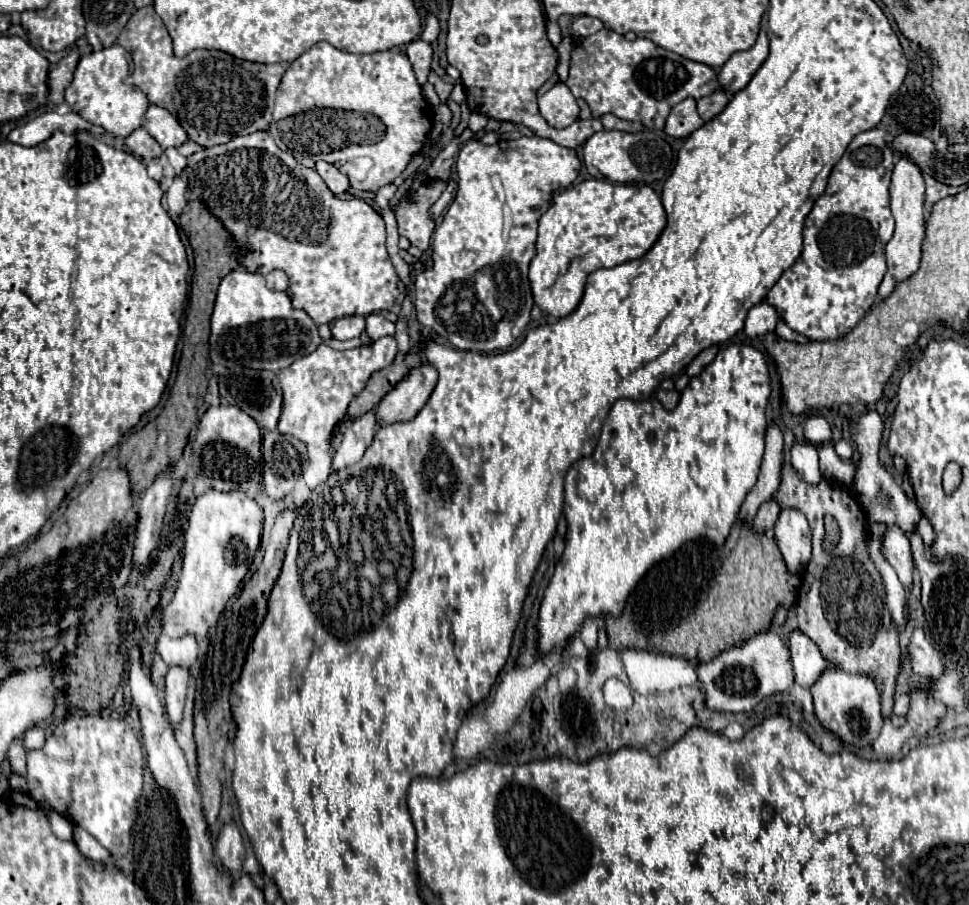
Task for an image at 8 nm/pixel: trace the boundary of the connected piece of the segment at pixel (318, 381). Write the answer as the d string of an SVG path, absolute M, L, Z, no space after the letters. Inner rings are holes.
M381 337L371 347L359 347L349 351L335 351L327 343L321 343L313 353L297 359L295 363L279 371L279 381L283 389L283 411L277 429L283 435L293 435L307 443L309 469L305 471L303 477L309 489L315 489L329 477L331 431L335 423L339 423L341 417L345 415L351 397L355 397L355 393L363 389L365 381L373 371L391 365L395 355L397 355L395 337Z

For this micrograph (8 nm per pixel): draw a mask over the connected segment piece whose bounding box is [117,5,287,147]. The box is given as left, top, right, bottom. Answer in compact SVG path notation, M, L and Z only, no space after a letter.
M153 5L141 7L131 15L131 19L123 27L117 43L123 49L127 49L131 53L131 59L133 59L133 71L127 77L127 81L131 81L131 85L139 87L151 103L167 109L169 113L175 113L181 127L187 131L189 139L199 143L201 147L221 145L221 143L231 141L237 135L249 135L255 131L267 131L269 129L277 83L281 81L281 77L287 69L285 63L259 65L259 63L235 59L223 51L209 51L209 49L195 49L187 57L179 59L173 55L171 37L167 33L161 17L155 13Z

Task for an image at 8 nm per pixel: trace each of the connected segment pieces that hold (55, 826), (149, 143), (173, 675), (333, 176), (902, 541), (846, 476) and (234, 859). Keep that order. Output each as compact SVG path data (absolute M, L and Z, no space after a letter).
M49 813L49 823L51 823L51 829L53 833L59 837L59 839L71 839L73 837L73 825L67 821L67 817L63 817L61 813Z
M143 127L135 129L129 137L125 137L125 145L127 145L135 155L143 157L145 161L147 161L147 159L153 159L153 157L157 157L157 155L163 153L161 145L159 145Z
M169 667L165 677L165 717L171 727L181 723L189 673L183 667Z
M317 161L315 169L317 169L317 173L321 175L321 179L325 181L325 185L327 185L335 195L341 195L341 193L345 193L345 191L349 189L349 179L347 179L337 167L333 167L333 165L325 163L325 161Z
M887 525L885 533L881 535L881 553L889 561L889 565L897 571L899 581L905 589L911 587L913 581L913 559L909 539L897 525Z
M827 443L819 449L819 463L821 471L827 477L827 481L835 481L835 485L843 485L843 489L851 489L855 483L855 463L851 459L841 459L835 449Z
M229 823L229 825L221 827L219 839L215 843L215 855L221 859L221 863L227 871L231 871L231 873L241 871L245 847L243 847L241 833L239 833L235 823Z

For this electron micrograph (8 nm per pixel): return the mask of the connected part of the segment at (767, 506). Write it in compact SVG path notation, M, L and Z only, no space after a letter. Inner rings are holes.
M775 499L763 503L759 513L757 513L757 517L755 517L755 523L753 523L755 531L771 529L775 525L775 521L779 519L779 515L781 515L781 507L779 507L779 503Z

